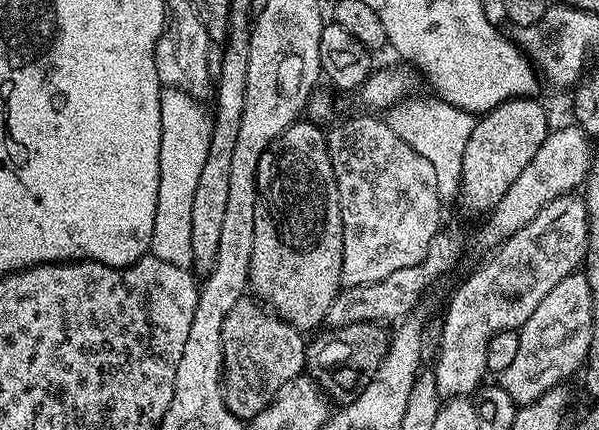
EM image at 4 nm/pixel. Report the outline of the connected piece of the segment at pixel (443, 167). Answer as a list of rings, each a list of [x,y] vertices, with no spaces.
[[[409,96],[393,105],[387,110],[386,120],[398,139],[410,143],[410,147],[414,147],[414,151],[418,151],[422,159],[427,159],[430,167],[434,167],[434,175],[438,175],[438,195],[441,202],[448,203],[451,197],[453,200],[457,196],[460,188],[462,155],[466,151],[466,143],[470,140],[470,131],[474,131],[477,118],[445,101],[428,101],[416,96]]]

